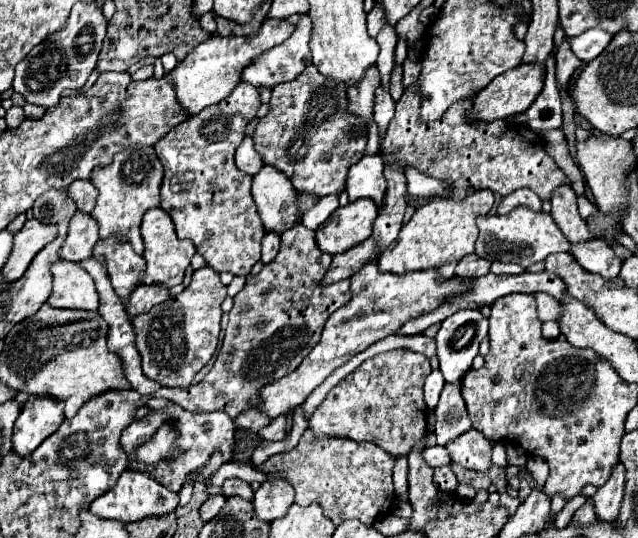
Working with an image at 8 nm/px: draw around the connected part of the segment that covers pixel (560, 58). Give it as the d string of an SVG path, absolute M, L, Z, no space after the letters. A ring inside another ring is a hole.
M568 38L562 40L562 44L558 46L556 50L556 76L558 76L558 84L560 86L566 86L570 82L570 76L572 72L580 66L582 62L578 62L578 58L574 58L572 50L570 50L570 44L568 44Z

